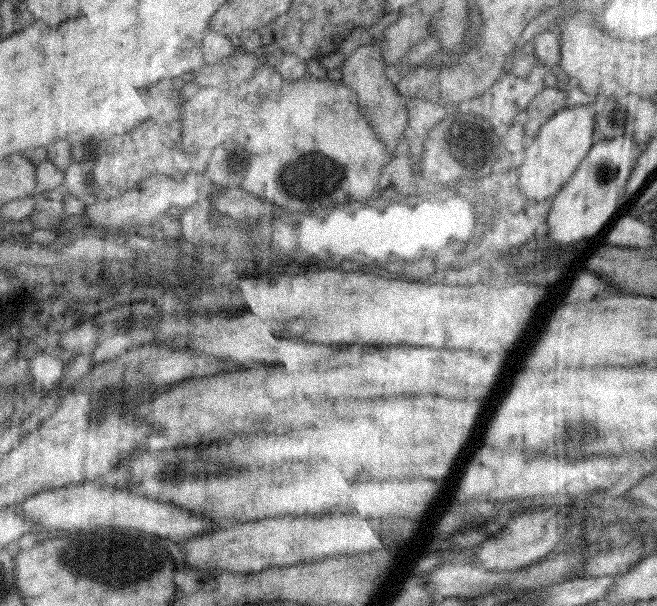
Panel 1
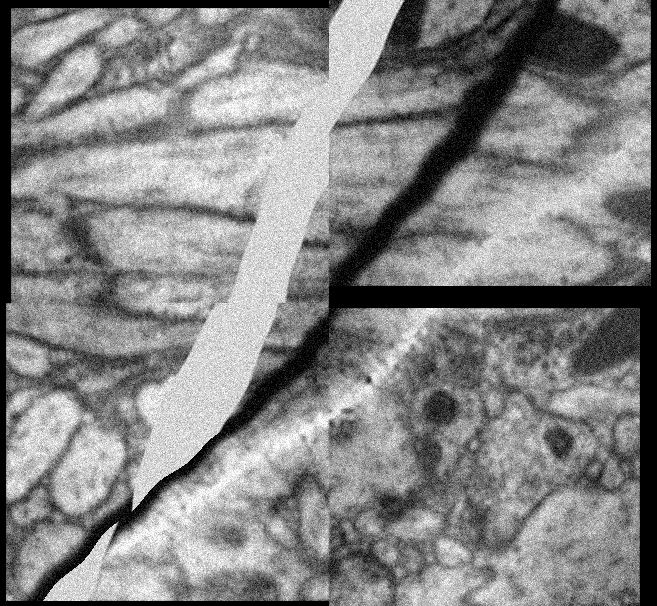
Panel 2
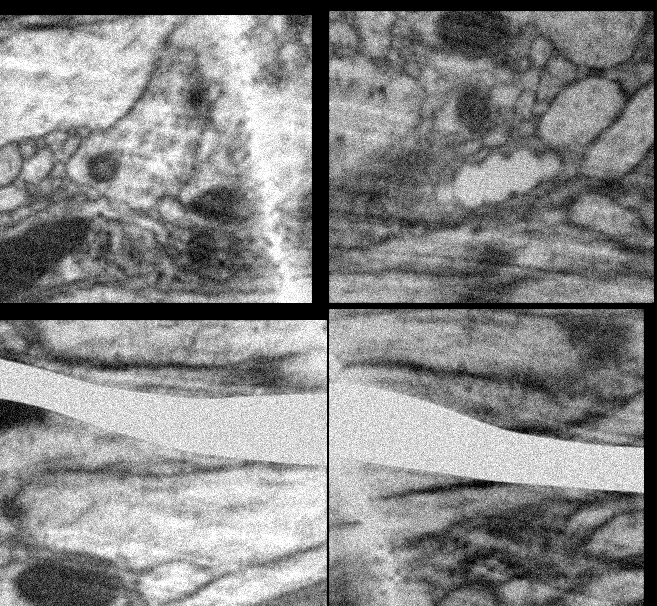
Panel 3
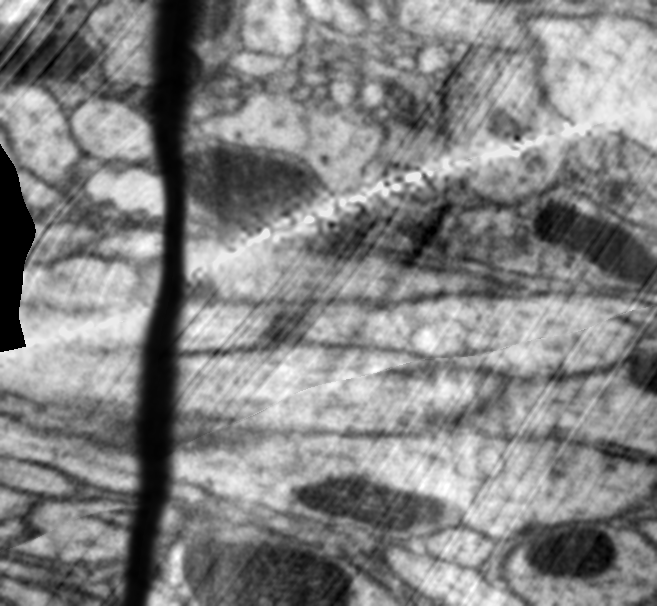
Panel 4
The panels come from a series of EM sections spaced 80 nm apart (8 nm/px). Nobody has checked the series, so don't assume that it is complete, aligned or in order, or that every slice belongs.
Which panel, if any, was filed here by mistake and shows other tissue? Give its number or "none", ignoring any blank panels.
none

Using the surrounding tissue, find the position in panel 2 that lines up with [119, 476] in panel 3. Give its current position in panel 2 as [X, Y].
[518, 153]

